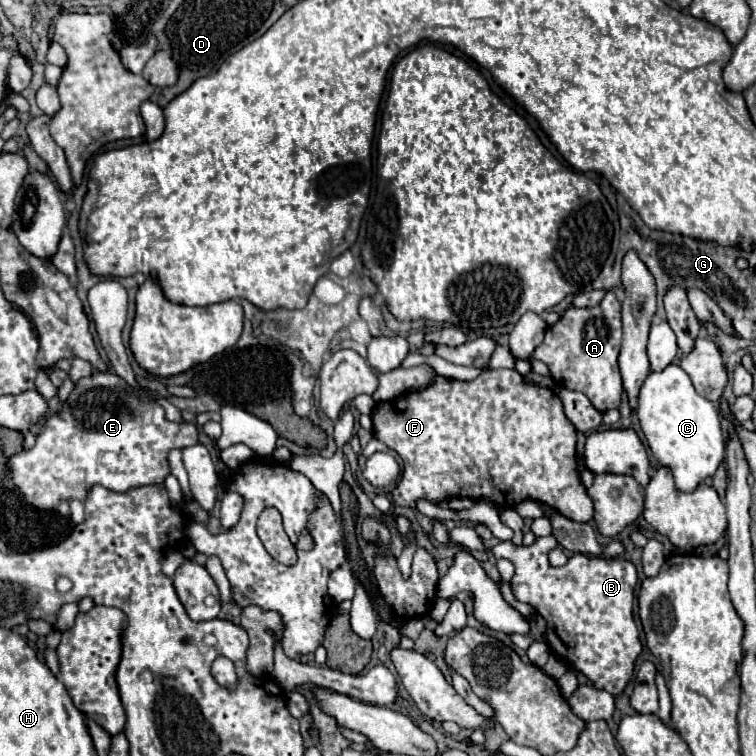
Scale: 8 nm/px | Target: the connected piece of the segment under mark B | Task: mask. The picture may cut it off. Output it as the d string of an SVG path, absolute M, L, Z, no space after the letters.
M545 536L537 538L531 546L499 542L489 552L495 558L509 558L515 564L511 578L513 594L519 602L533 606L547 622L545 638L551 652L561 660L569 660L595 688L607 690L617 698L633 678L635 660L643 650L633 620L637 568L629 560L585 554L573 554L565 566L555 568L547 560L551 548L553 536Z

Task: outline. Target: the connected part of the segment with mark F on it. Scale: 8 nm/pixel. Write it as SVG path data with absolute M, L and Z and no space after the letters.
M483 370L471 382L461 382L461 380L453 380L453 378L445 378L445 376L433 376L429 386L425 386L423 390L411 390L411 394L405 392L393 400L377 402L373 412L371 412L371 420L373 420L373 428L371 428L373 436L377 440L381 440L385 446L389 446L391 450L395 450L405 464L401 482L391 492L395 506L407 506L407 508L415 510L417 500L421 500L421 498L429 500L433 504L439 504L447 498L471 498L471 500L487 500L499 510L509 510L509 508L515 508L517 504L521 504L523 500L529 498L529 500L535 500L535 502L541 502L541 504L555 508L559 514L563 514L575 522L591 522L593 520L593 502L591 502L591 498L589 498L589 494L587 494L587 490L579 478L579 472L577 472L577 460L575 460L575 454L577 454L577 450L575 450L577 436L575 434L577 432L575 432L575 426L567 420L567 416L563 412L563 404L551 388L543 388L543 386L527 382L517 370Z

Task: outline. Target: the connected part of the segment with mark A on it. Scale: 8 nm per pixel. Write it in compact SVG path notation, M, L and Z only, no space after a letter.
M613 290L605 292L599 306L585 310L565 310L561 320L547 328L545 340L531 356L549 366L553 380L569 390L583 392L599 412L621 406L623 380L617 366L621 346L621 304Z

